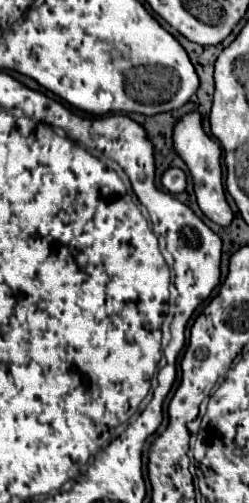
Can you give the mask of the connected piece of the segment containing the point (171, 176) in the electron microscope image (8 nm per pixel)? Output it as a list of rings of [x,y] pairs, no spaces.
[[[166,169],[160,177],[160,183],[170,193],[182,193],[186,189],[186,175],[182,169]]]

